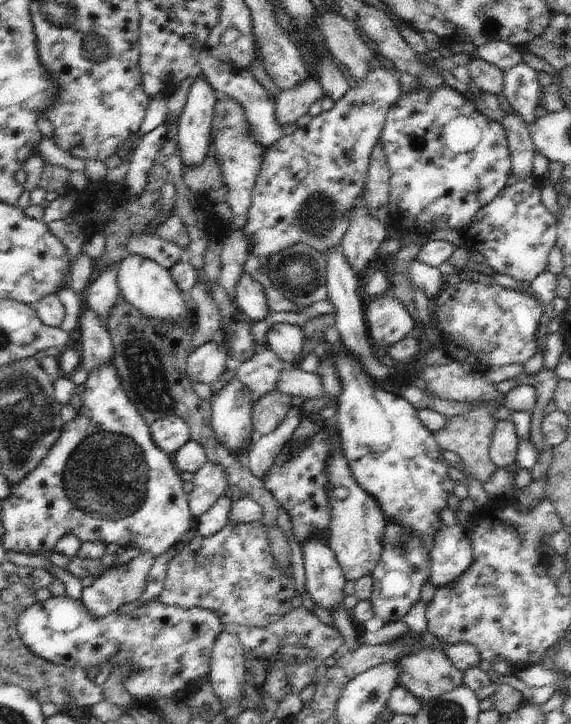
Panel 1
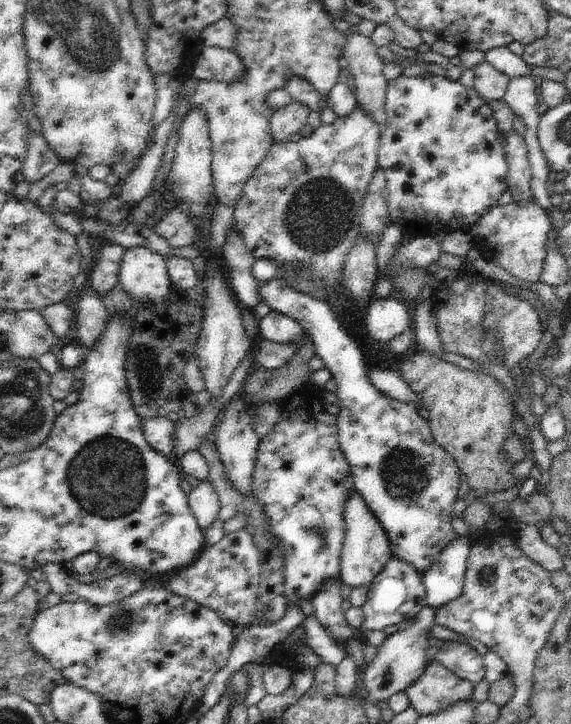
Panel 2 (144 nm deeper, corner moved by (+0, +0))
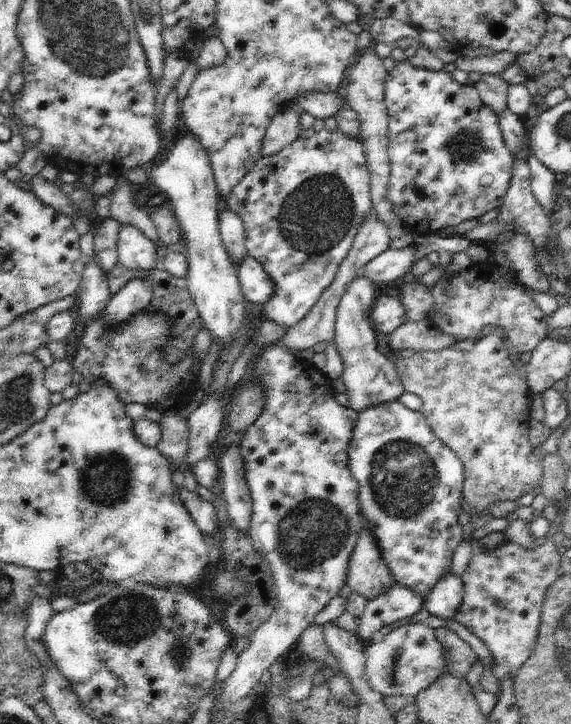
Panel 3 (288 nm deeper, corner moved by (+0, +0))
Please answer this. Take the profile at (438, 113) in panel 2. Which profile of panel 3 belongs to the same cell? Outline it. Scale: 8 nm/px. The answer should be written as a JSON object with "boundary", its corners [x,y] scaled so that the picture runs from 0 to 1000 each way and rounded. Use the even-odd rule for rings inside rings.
{"boundary":[[[716,86],[706,88],[692,88],[688,97],[674,105],[674,146],[678,146],[678,160],[681,160],[681,182],[678,182],[678,213],[681,213],[681,227],[685,227],[685,240],[681,240],[681,254],[678,254],[678,273],[688,285],[688,293],[699,298],[699,304],[706,307],[706,312],[727,323],[727,326],[748,326],[748,323],[769,323],[769,318],[776,315],[793,315],[814,304],[832,304],[839,298],[846,298],[849,293],[863,290],[863,287],[877,287],[884,268],[891,262],[891,251],[898,243],[898,213],[888,207],[877,180],[874,180],[874,169],[870,169],[870,157],[839,135],[839,127],[832,119],[818,119],[818,116],[800,116],[797,110],[790,110],[786,99],[755,99],[755,97],[734,97],[723,94]]]}

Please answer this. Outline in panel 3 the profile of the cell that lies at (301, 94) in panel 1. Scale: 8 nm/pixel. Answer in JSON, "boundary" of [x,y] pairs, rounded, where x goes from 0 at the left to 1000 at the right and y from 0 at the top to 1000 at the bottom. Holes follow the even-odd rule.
{"boundary":[[[499,149],[489,157],[482,157],[468,174],[461,199],[457,199],[457,218],[482,215],[499,202],[517,196],[527,188],[524,177],[524,152],[520,149]]]}

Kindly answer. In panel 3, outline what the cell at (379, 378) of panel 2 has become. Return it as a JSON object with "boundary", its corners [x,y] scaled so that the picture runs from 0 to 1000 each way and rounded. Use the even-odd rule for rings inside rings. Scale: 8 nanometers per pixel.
{"boundary":[[[629,376],[618,390],[611,390],[604,406],[594,414],[590,434],[587,434],[587,478],[601,497],[601,517],[597,525],[604,528],[604,544],[611,547],[611,566],[622,566],[625,572],[653,558],[674,558],[692,555],[709,536],[699,528],[695,506],[685,503],[667,486],[657,483],[657,456],[646,442],[646,431],[660,412],[660,395],[650,384],[636,381]]]}

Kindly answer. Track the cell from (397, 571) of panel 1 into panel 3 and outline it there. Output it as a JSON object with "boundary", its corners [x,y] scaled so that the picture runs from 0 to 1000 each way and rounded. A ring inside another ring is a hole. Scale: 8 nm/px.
{"boundary":[[[688,807],[678,818],[639,834],[622,876],[632,884],[639,884],[671,865],[681,865],[685,859],[695,862],[702,859],[702,854],[723,851],[727,845],[737,843],[737,834],[741,834],[741,823],[734,823],[727,815],[709,812],[702,807]]]}

